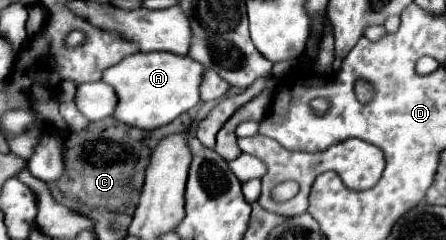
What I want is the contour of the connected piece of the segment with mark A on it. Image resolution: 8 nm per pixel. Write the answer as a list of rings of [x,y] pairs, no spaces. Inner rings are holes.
[[[155,51],[125,57],[103,73],[103,81],[109,83],[119,97],[119,105],[115,111],[117,119],[123,119],[123,123],[131,127],[155,129],[171,123],[175,117],[193,109],[201,101],[199,85],[203,81],[203,73],[205,67],[189,55]]]

